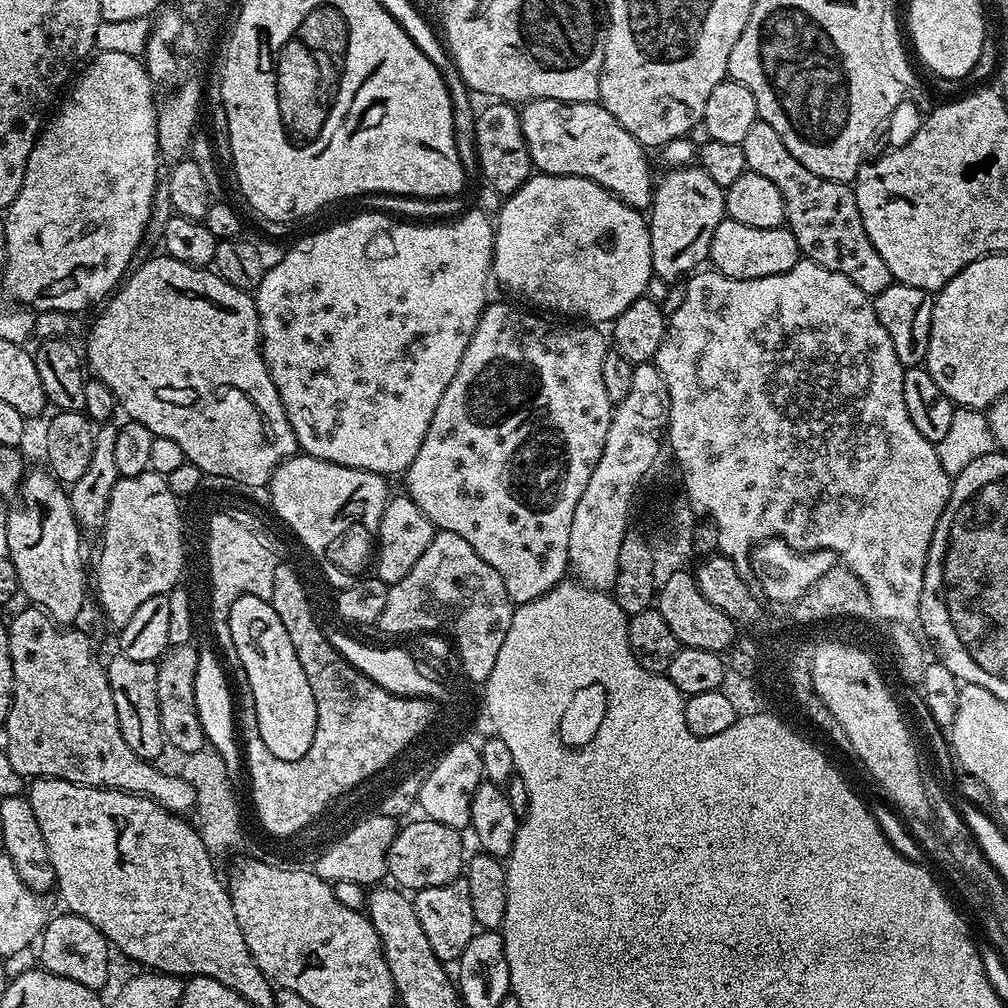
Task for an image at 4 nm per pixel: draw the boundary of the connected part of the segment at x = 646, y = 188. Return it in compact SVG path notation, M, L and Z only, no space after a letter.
M529 100L519 109L520 125L522 126L522 134L526 138L526 150L532 159L532 167L537 173L545 176L577 176L578 178L586 178L594 181L598 186L602 186L608 192L612 192L622 202L626 202L632 208L637 210L644 210L651 205L652 194L654 191L654 175L648 169L648 156L643 144L639 144L632 135L625 130L617 120L612 117L609 112L604 109L603 104L593 102L591 104L568 104L564 100Z

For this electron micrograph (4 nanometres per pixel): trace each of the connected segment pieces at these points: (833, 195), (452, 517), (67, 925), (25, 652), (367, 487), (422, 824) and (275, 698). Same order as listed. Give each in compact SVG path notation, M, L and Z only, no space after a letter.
M757 118L746 138L740 143L742 154L746 154L746 166L749 172L762 174L762 178L774 182L782 193L784 219L786 227L794 234L801 253L826 270L846 274L854 286L858 286L869 298L874 298L882 290L894 283L890 266L882 262L878 250L862 226L862 214L858 210L855 191L847 183L838 180L827 180L802 166L798 158L786 150L778 130L762 119Z
M495 302L485 307L470 338L470 346L466 346L462 354L458 374L454 374L450 386L446 386L446 394L442 394L442 402L438 402L434 418L430 418L430 430L426 430L422 446L418 446L418 458L410 462L408 471L402 476L405 486L408 487L405 488L407 496L415 502L418 510L422 510L422 514L426 514L433 529L458 534L458 538L466 538L466 542L474 546L478 558L482 558L490 566L494 566L494 570L498 570L502 586L506 586L506 594L516 606L546 594L561 583L569 571L568 547L570 522L574 522L574 506L578 506L578 498L582 498L582 490L586 490L586 482L590 482L590 474L594 474L594 466L598 458L602 458L602 446L606 446L606 430L610 430L614 407L602 382L602 358L610 350L605 333L603 336L599 327L585 326L580 322L561 322L556 318L543 320L540 317L543 315L532 310L527 311L523 312L512 304L495 304Z
M65 911L64 916L53 915L38 937L38 964L45 972L82 982L87 988L103 989L108 980L108 939L86 918Z
M24 606L24 609L17 614L13 620L7 621L8 625L8 649L12 659L12 705L8 711L8 720L2 725L3 731L8 731L8 744L6 751L10 766L14 768L20 777L23 778L47 778L50 780L65 780L75 784L88 784L91 788L117 788L119 792L133 792L135 796L151 796L152 799L167 810L177 814L188 814L195 809L197 788L186 781L182 776L172 776L170 773L163 773L153 763L136 756L130 746L122 738L122 730L118 726L118 710L114 710L114 698L110 694L110 682L105 665L100 664L88 636L84 632L75 632L77 629L72 626L61 626L52 621L45 612L41 612L35 606Z
M297 454L276 467L266 492L272 495L272 508L276 516L292 528L292 532L305 544L307 551L320 552L340 528L348 524L380 524L382 514L390 499L389 481L377 472L358 470L350 466L338 466L322 458Z
M427 818L419 819L399 829L388 852L387 875L404 890L449 884L461 875L466 864L466 851L457 829Z
M240 596L230 606L228 615L230 634L232 635L232 652L240 659L240 668L244 671L244 680L248 683L247 695L254 702L257 711L257 734L273 754L274 758L294 762L310 750L310 742L314 742L316 729L316 703L314 690L310 690L310 682L306 682L306 673L302 670L302 662L298 662L298 654L294 654L294 645L290 642L290 634L286 634L286 626L282 626L282 618L274 614L271 602L257 596Z

